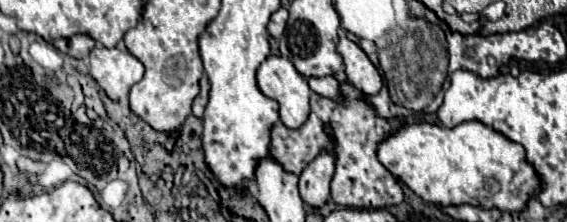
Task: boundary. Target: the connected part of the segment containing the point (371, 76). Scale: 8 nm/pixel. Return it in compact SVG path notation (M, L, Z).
M343 32L337 42L337 52L343 56L349 84L353 84L365 94L377 94L381 90L383 80L381 80L379 70L371 64L367 54L355 42L351 42Z

